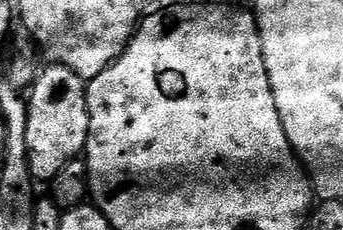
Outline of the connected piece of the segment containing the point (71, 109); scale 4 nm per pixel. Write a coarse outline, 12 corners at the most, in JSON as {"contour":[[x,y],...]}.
{"contour":[[54,62],[26,97],[37,182],[87,151],[87,81]]}

